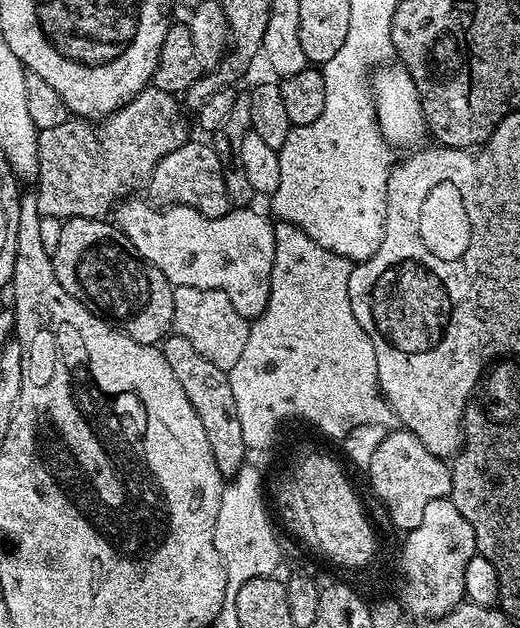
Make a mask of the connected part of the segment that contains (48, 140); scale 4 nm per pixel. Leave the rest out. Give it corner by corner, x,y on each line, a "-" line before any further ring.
149,85
102,121
69,117
61,125
41,131
37,141
39,188
33,191
39,214
64,221
101,219
117,201
138,192
135,190
150,179
157,161
188,142
184,108
175,99
172,92

